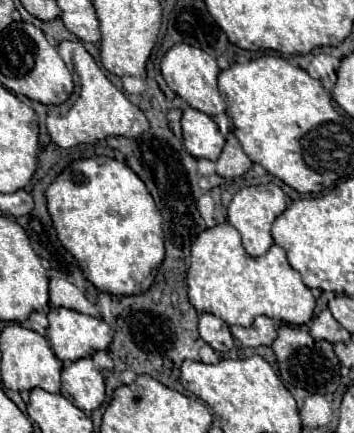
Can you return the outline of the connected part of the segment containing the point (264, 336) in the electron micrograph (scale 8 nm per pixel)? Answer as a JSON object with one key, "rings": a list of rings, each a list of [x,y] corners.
{"rings":[[[257,317],[253,321],[251,327],[231,327],[233,337],[237,337],[241,341],[241,345],[245,347],[259,347],[259,345],[271,345],[277,337],[273,319],[269,317]]]}

